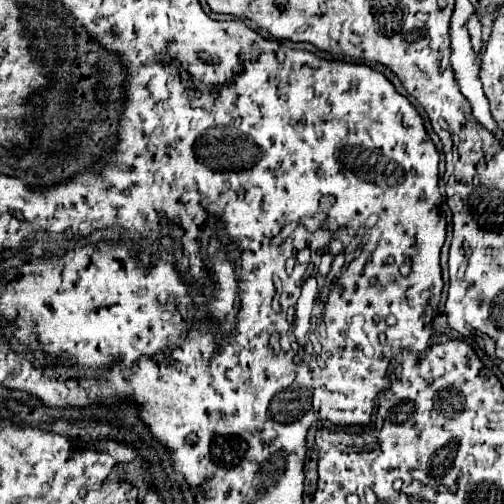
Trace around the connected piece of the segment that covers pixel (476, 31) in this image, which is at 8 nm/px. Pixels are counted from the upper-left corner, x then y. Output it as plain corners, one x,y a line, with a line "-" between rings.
476,16
471,17
467,24
467,29
474,52
480,53
484,46
484,42
482,39
482,24

